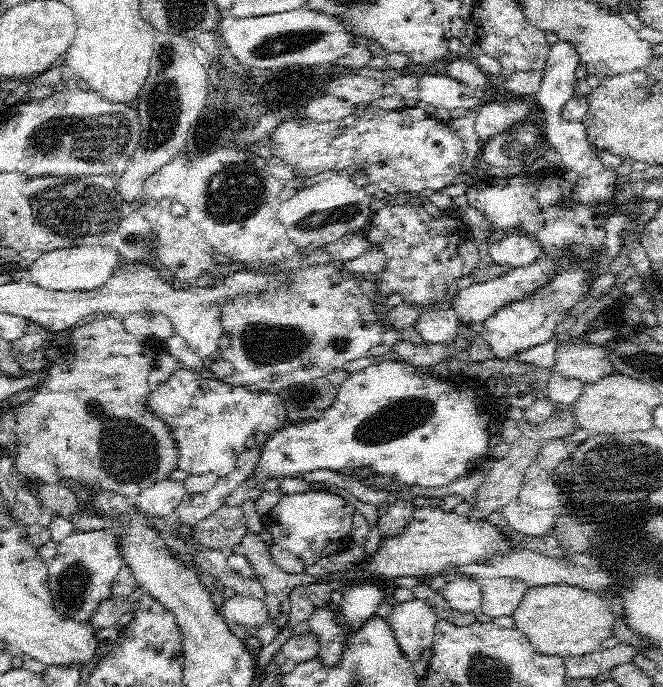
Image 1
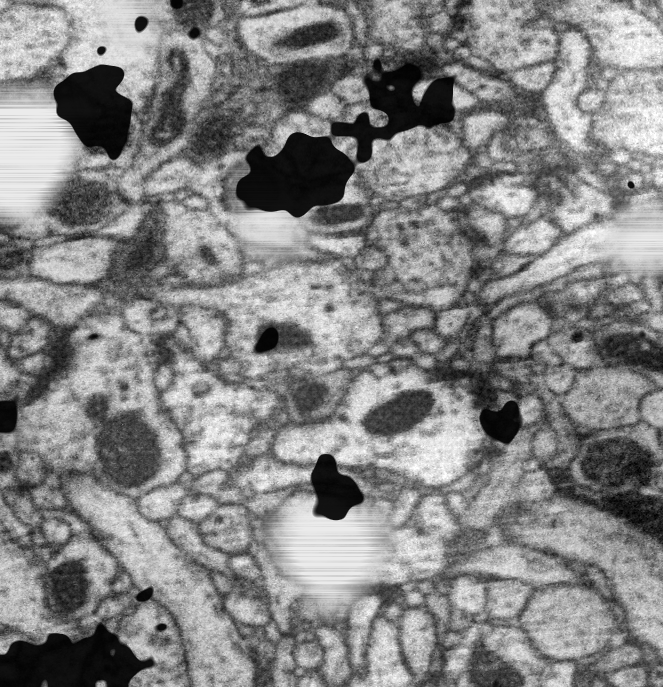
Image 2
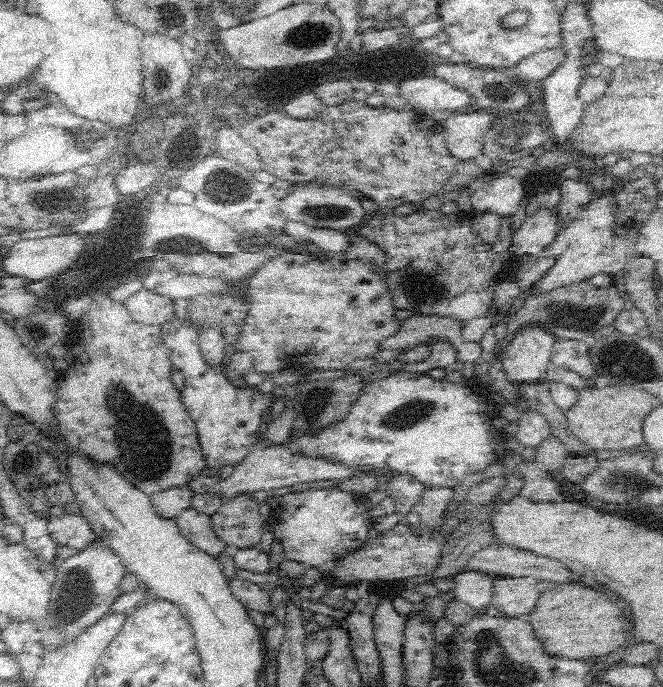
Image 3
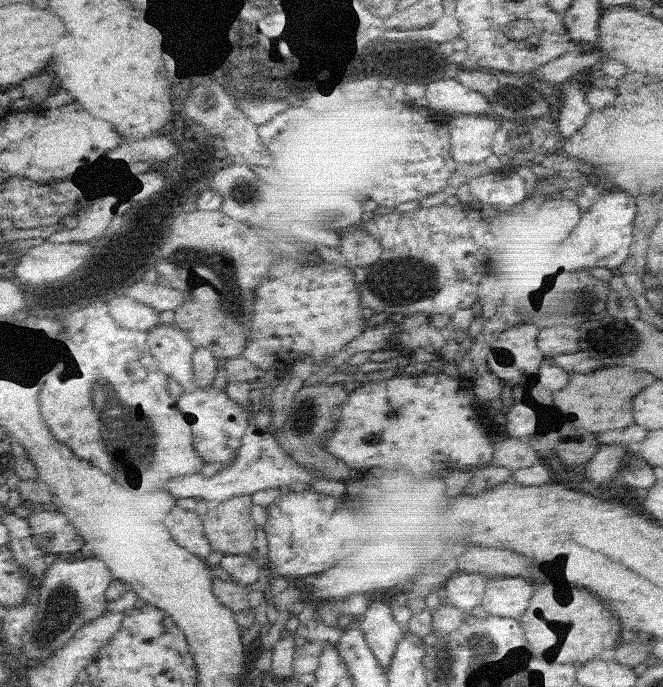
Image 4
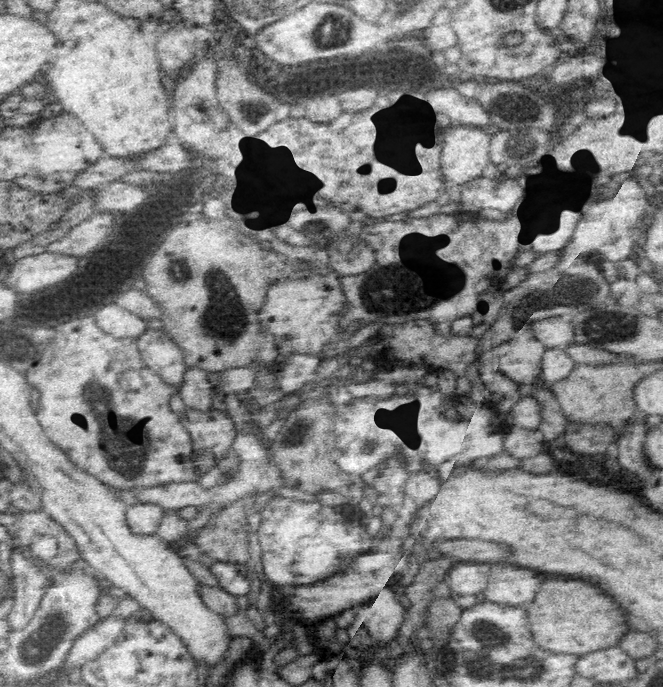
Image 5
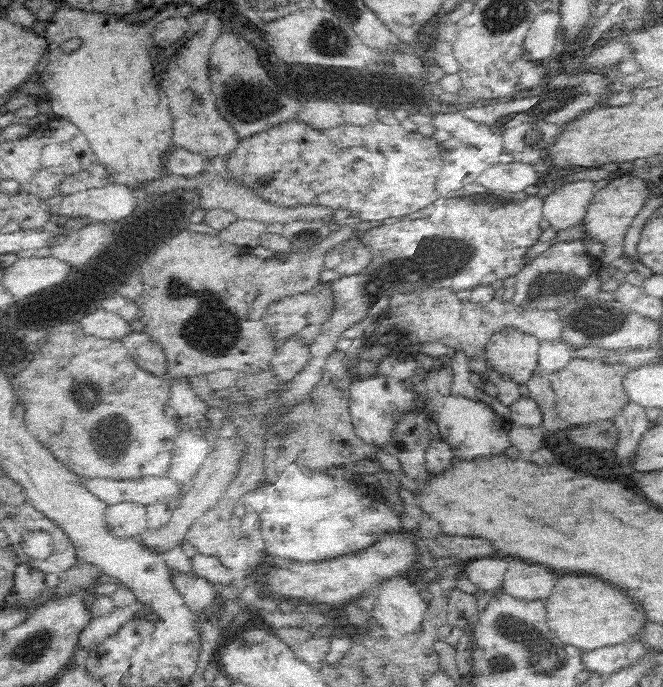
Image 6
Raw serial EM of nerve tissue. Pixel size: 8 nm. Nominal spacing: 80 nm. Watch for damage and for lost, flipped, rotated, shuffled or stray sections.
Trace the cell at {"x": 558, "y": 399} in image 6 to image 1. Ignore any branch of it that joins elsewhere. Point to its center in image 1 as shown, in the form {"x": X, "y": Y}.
{"x": 621, "y": 404}

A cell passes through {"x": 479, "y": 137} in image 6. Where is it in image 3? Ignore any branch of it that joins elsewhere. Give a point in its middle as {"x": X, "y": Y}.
{"x": 429, "y": 94}

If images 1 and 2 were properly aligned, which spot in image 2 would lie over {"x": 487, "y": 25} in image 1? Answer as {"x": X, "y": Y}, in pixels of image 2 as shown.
{"x": 480, "y": 24}

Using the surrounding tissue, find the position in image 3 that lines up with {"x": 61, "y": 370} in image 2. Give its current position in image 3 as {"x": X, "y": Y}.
{"x": 77, "y": 366}

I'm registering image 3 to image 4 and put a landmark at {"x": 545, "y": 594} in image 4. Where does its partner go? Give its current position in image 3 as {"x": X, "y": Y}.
{"x": 555, "y": 593}

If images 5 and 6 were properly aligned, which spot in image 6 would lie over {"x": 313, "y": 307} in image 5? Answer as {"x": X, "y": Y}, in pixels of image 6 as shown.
{"x": 307, "y": 311}

